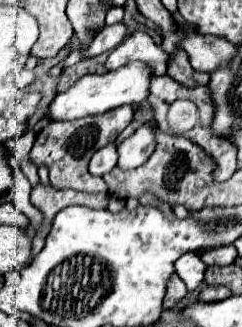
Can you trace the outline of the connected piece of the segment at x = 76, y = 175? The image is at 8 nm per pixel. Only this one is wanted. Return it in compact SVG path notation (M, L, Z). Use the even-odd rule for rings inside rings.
M122 106L122 110L110 110L110 114L98 114L90 118L80 118L72 122L50 122L38 136L30 150L30 160L36 166L48 166L50 186L52 188L72 188L80 192L108 192L108 186L102 178L96 178L88 172L88 160L96 150L114 142L116 136L132 122L134 108Z

